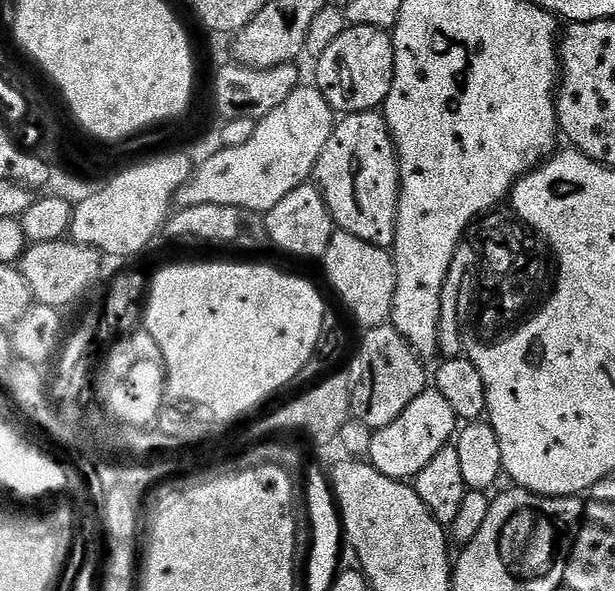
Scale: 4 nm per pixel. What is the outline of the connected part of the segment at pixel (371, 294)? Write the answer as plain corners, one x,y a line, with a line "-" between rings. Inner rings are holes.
336,231
330,239
330,247
326,247
322,265
333,291
348,304
353,319
360,327
373,329
391,318
396,290
396,263
389,250
374,247
366,243
366,239
358,239
358,235

